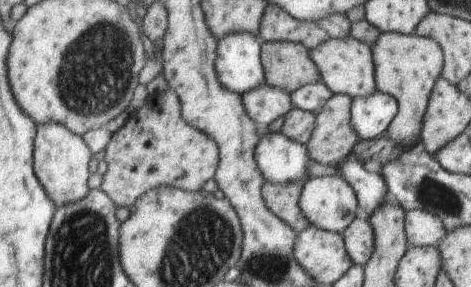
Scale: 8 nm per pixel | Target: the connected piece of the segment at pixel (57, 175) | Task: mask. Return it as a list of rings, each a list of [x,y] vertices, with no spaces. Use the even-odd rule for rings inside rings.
[[[49,123],[39,128],[37,134],[37,174],[41,174],[41,182],[57,206],[70,205],[83,200],[90,193],[89,162],[93,158],[93,151],[87,140],[81,134],[76,135],[63,123]]]

